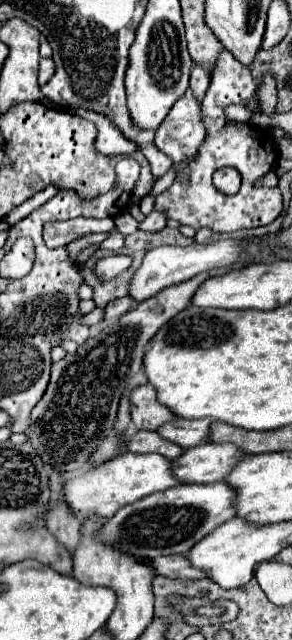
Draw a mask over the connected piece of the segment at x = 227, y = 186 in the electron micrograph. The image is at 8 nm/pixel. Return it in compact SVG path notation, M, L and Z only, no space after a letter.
M225 166L225 168L219 168L215 174L213 174L213 184L219 192L223 194L235 194L239 190L239 184L241 184L241 176L235 168L231 166Z

